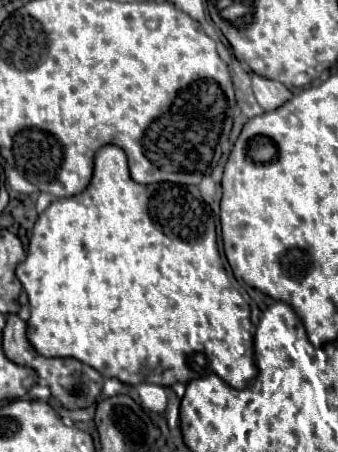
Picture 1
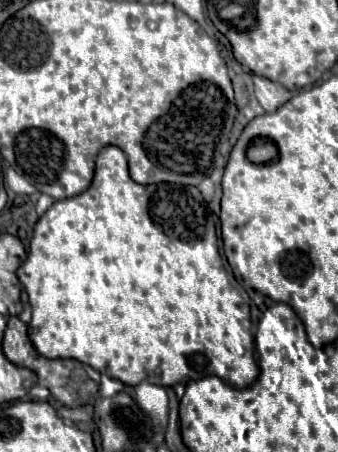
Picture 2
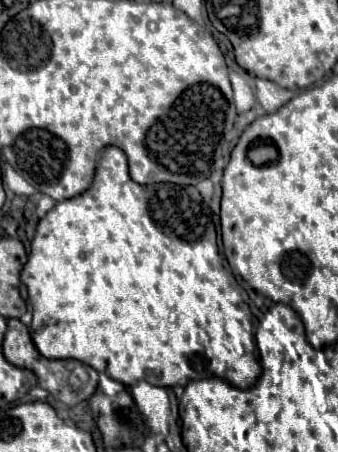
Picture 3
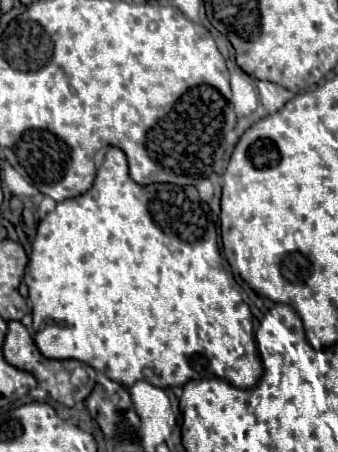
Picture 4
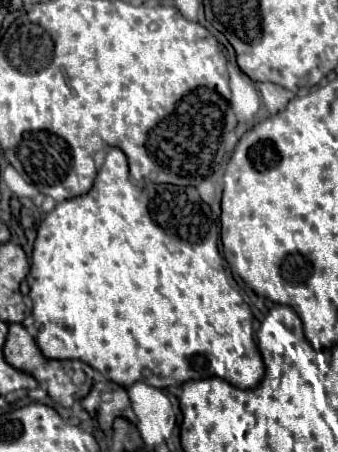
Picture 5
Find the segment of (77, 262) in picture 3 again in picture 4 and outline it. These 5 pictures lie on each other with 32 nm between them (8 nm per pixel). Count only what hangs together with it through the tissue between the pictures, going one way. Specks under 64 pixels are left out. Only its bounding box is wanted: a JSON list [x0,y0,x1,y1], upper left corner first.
[24,148,264,388]

